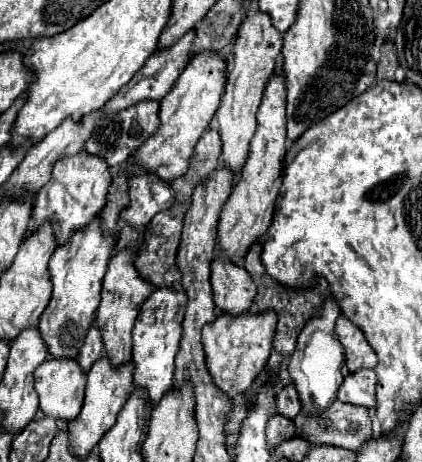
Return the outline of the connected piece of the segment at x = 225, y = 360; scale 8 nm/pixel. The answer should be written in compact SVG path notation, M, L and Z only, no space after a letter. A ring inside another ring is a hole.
M267 309L265 313L251 313L251 311L239 315L219 313L215 321L205 325L203 347L207 355L207 365L215 385L221 391L235 397L237 393L243 393L245 389L249 389L249 385L253 385L257 373L265 369L267 359L271 355L275 323L277 323L277 313L273 313L273 309Z

